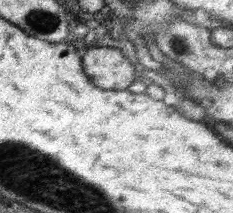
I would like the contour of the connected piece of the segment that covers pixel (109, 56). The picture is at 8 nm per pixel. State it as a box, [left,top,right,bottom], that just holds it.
[82,47,135,89]

